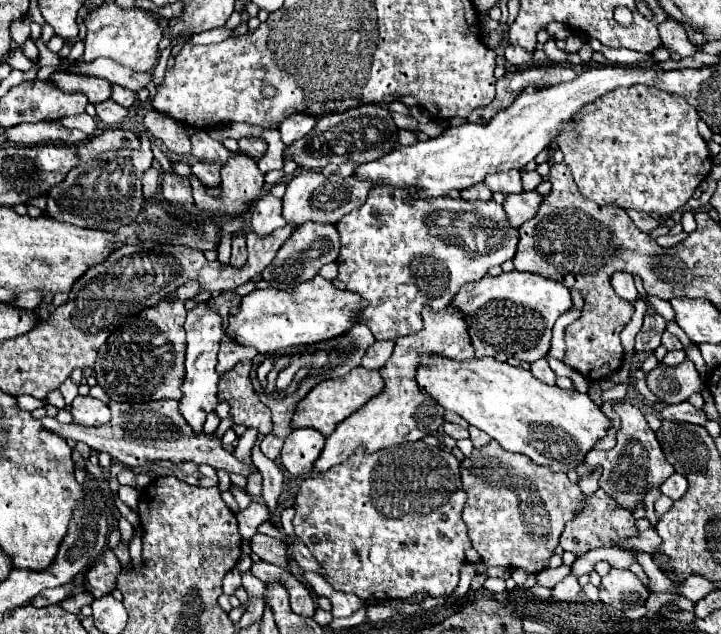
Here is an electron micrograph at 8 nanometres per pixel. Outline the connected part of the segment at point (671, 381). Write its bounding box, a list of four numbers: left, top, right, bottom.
[646,358,702,404]

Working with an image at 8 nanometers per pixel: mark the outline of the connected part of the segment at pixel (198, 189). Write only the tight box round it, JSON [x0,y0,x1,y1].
[190,152,264,216]

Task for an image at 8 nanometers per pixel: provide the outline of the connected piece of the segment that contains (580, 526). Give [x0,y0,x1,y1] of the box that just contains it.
[560,490,638,556]

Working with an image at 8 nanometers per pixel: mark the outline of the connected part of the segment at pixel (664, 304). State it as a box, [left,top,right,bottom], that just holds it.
[647,296,675,322]

